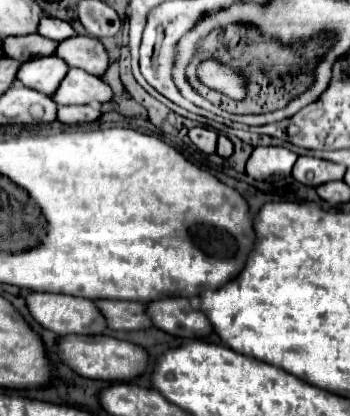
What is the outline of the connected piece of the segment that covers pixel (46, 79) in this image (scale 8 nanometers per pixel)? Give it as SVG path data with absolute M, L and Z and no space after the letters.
M50 55L22 63L20 71L16 73L16 79L26 87L44 91L44 95L52 95L66 73L68 73L68 65L64 65L60 57Z

